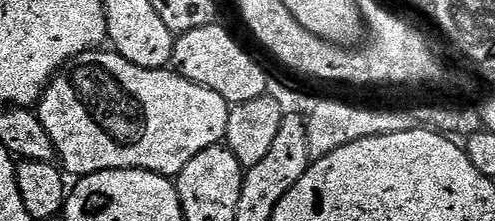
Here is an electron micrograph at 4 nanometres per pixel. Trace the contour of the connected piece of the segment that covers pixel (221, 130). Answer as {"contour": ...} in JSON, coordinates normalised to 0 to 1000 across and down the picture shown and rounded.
{"contour":[[[186,231],[166,240],[162,258],[143,262],[125,317],[103,353],[103,376],[87,407],[87,430],[79,443],[75,480],[79,552],[91,575],[91,593],[99,593],[99,629],[107,629],[117,742],[141,796],[145,783],[145,805],[178,801],[196,774],[212,774],[214,765],[291,765],[303,783],[323,783],[329,801],[354,810],[374,756],[374,738],[382,738],[382,719],[390,719],[390,701],[406,701],[406,683],[444,652],[457,624],[467,480],[459,471],[453,439],[438,430],[438,412],[422,412],[422,394],[406,394],[382,357],[364,348],[343,308],[295,312],[293,303],[277,303],[277,285],[261,285],[261,267],[253,267],[236,235],[208,235]]]}

